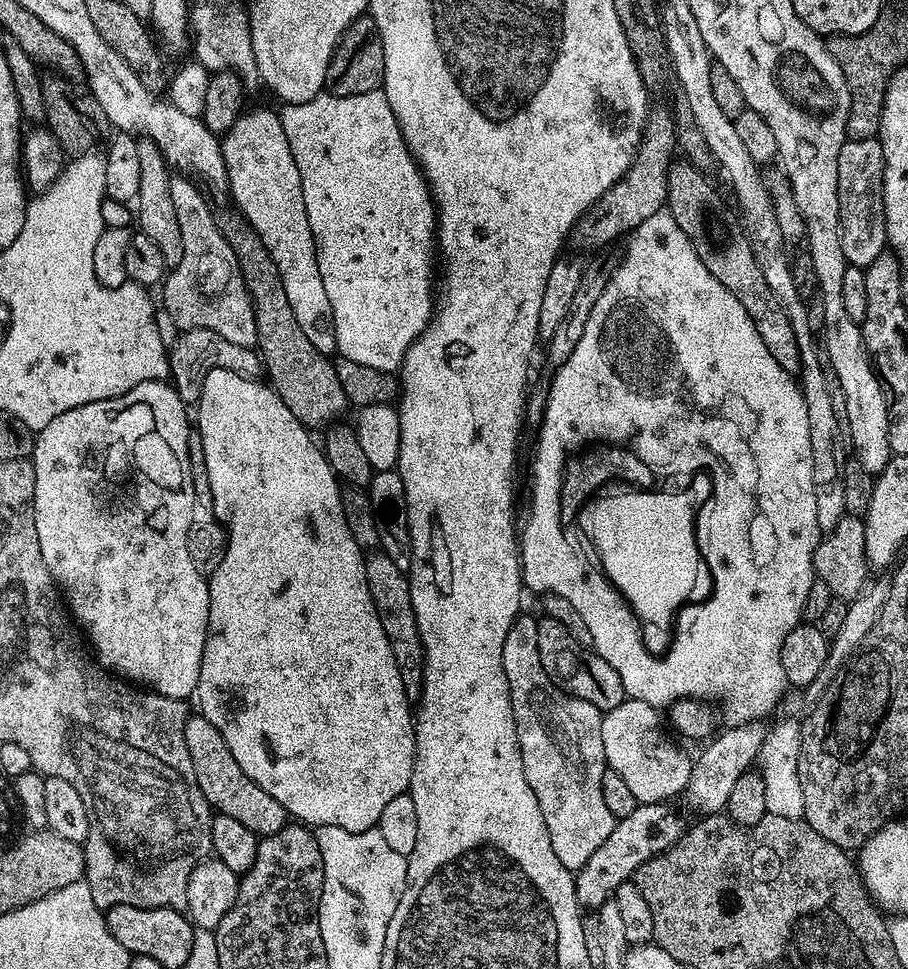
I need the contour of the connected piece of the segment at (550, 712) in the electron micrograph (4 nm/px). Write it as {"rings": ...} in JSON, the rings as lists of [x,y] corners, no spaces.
{"rings":[[[526,616],[512,623],[506,646],[502,646],[502,670],[506,670],[510,706],[514,706],[522,770],[526,770],[526,782],[534,790],[534,798],[538,798],[542,818],[546,818],[550,846],[554,846],[562,866],[579,870],[583,864],[591,865],[594,850],[610,838],[617,821],[602,798],[602,774],[606,770],[603,715],[590,702],[563,692],[547,676],[539,657],[536,623]]]}

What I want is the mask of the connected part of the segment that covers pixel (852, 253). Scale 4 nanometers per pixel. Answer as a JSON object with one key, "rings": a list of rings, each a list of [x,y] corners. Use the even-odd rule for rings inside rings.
{"rings":[[[845,139],[842,150],[838,150],[838,218],[840,219],[840,241],[842,254],[853,269],[863,270],[889,247],[884,213],[884,155],[879,139]]]}

